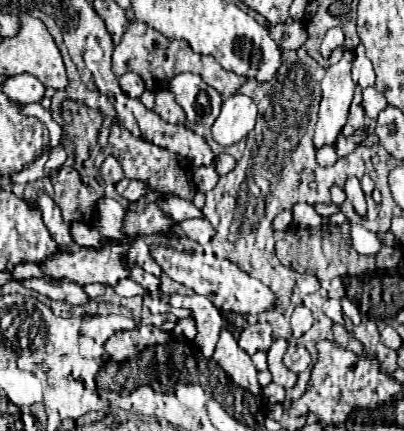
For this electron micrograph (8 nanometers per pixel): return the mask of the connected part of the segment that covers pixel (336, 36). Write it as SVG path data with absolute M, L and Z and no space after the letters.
M333 27L325 33L321 49L337 49L343 43L343 31L339 27Z

